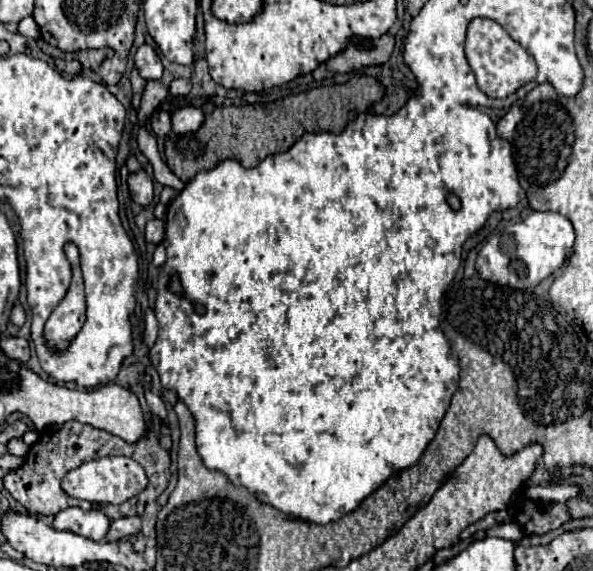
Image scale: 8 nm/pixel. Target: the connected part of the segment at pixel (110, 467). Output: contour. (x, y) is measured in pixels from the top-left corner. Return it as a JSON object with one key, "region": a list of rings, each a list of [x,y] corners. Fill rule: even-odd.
{"region":[[[107,456],[107,458],[91,460],[75,470],[71,470],[61,480],[61,488],[69,496],[87,500],[87,502],[97,502],[97,504],[123,504],[125,500],[143,492],[145,486],[147,486],[147,478],[145,478],[143,466],[127,456]]]}

